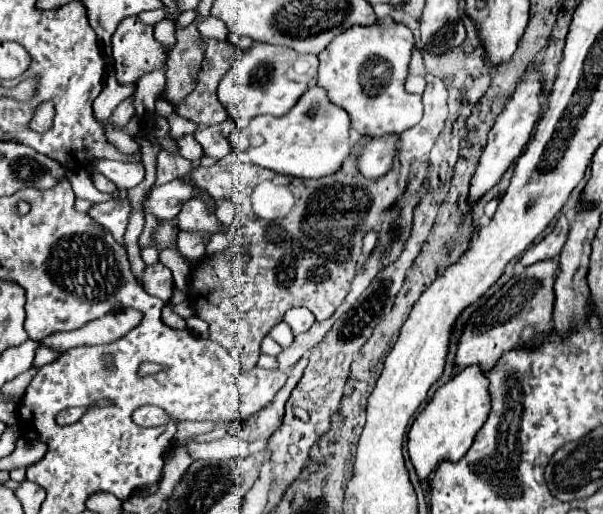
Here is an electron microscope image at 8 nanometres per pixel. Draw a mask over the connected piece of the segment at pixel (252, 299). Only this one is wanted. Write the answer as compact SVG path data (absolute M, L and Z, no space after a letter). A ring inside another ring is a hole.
M413 50L409 68L411 74L425 76L427 88L423 92L425 112L421 122L401 134L403 174L397 158L393 162L393 172L381 180L371 182L357 176L353 160L357 158L357 148L361 148L367 138L361 138L355 144L349 160L339 172L319 180L301 180L251 164L239 166L235 182L247 198L237 206L234 228L227 236L233 246L239 246L249 254L249 260L243 270L237 270L221 256L207 256L195 272L191 272L189 300L195 314L209 324L211 340L221 344L245 372L257 366L261 340L283 320L289 308L305 306L321 322L345 300L355 276L355 264L361 256L365 230L369 224L373 224L373 228L379 224L381 212L405 192L405 184L409 184L411 178L409 174L415 174L421 160L429 156L447 118L447 88L441 78L435 78L425 70L419 50ZM271 182L273 186L277 184L277 190L261 190L261 184L271 186Z

